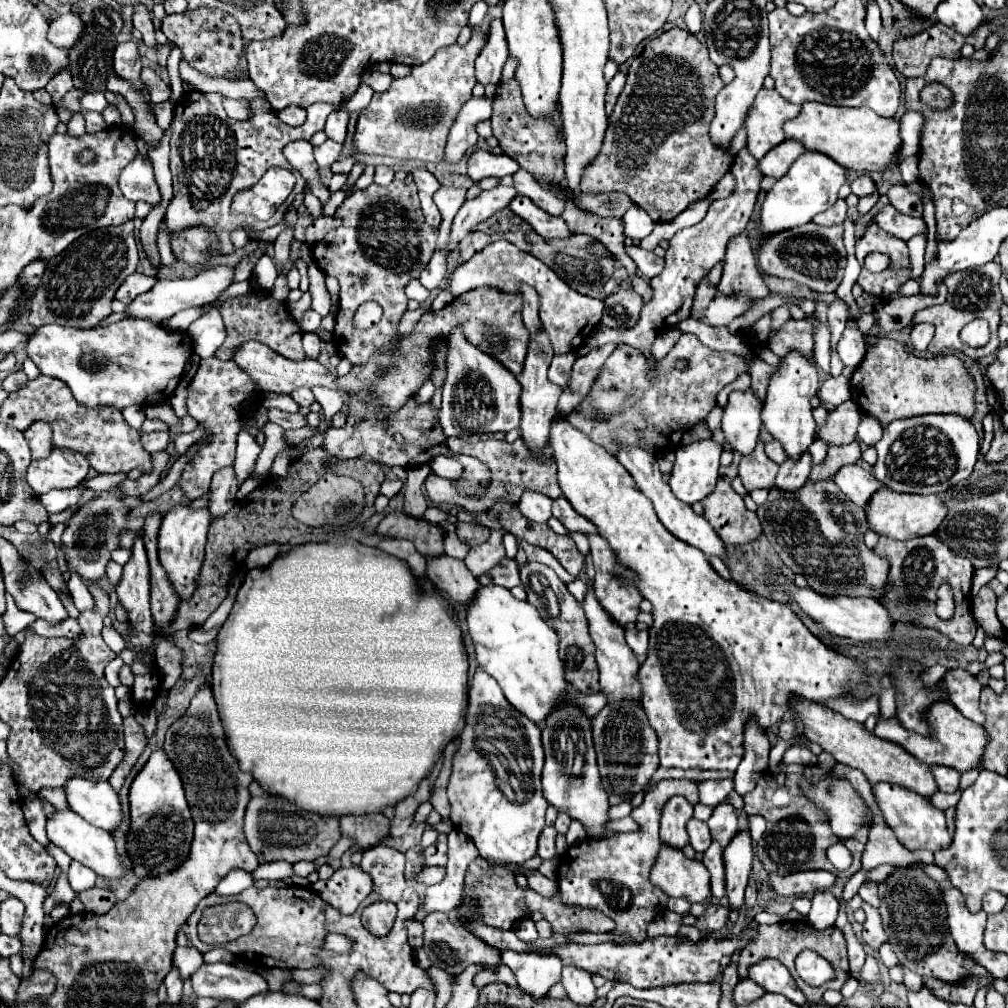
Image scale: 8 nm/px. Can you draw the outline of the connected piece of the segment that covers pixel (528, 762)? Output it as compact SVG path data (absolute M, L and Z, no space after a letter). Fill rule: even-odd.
M477 667L469 689L467 725L461 733L461 745L453 757L447 795L451 801L453 827L465 833L475 843L481 857L493 859L497 863L525 863L537 855L537 841L545 827L545 809L549 807L541 789L541 771L541 727L519 713L505 699L497 681L489 673L485 673L483 667Z

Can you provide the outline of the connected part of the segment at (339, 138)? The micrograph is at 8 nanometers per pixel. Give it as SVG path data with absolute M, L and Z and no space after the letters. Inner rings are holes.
M343 111L331 113L327 117L327 123L325 123L327 137L333 139L333 141L337 141L337 143L343 143L345 135L347 135L347 119L349 119L349 115L343 113Z

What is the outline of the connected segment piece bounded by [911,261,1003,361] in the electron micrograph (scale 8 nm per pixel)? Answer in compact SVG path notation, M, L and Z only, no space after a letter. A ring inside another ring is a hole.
M997 261L985 263L985 265L981 265L977 269L969 269L969 271L955 271L955 273L949 273L945 277L945 285L949 289L947 301L941 303L941 305L925 307L925 309L917 311L911 319L911 321L929 321L929 323L935 325L935 337L933 337L929 349L927 349L931 355L941 355L947 349L953 349L953 351L959 351L959 353L971 357L973 361L979 361L981 357L987 357L987 355L991 355L999 349L997 327L999 327L999 321L1001 321L999 319L999 305L1003 303L1003 297L1001 297L1001 291L999 291L999 277L1001 277L1001 265ZM973 319L985 319L985 321L989 321L989 327L991 327L991 339L981 349L973 349L969 345L963 345L961 339L959 339L961 327L965 323L973 321Z

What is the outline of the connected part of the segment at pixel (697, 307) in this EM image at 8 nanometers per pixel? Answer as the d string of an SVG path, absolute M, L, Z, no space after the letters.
M705 275L699 283L697 283L697 291L695 291L695 299L693 299L693 307L691 307L691 317L697 321L705 319L705 311L709 307L709 303L715 299L717 295L717 287L709 283L709 277Z

